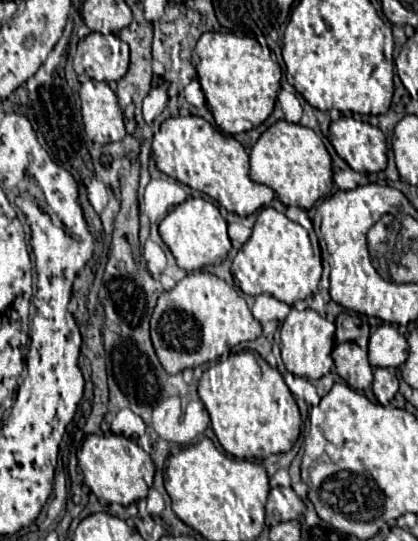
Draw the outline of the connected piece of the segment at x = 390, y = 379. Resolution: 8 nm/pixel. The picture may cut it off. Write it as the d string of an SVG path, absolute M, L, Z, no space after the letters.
M374 369L374 383L372 383L374 395L376 399L388 407L390 401L394 399L394 395L398 393L398 379L394 373L390 373L388 369Z

